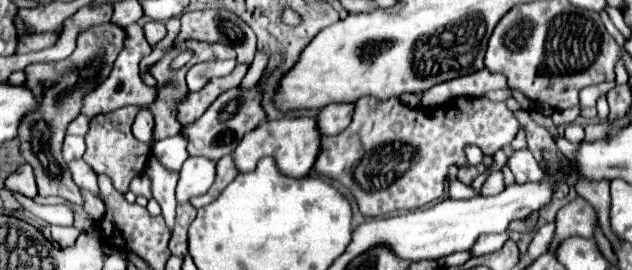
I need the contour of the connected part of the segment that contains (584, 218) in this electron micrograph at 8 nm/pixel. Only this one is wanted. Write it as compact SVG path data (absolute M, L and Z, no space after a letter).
M582 196L568 202L564 208L560 208L556 216L556 234L554 242L550 246L550 252L554 254L558 244L570 236L582 236L582 238L594 238L594 230L598 224L598 214L594 206L590 208L590 202Z

